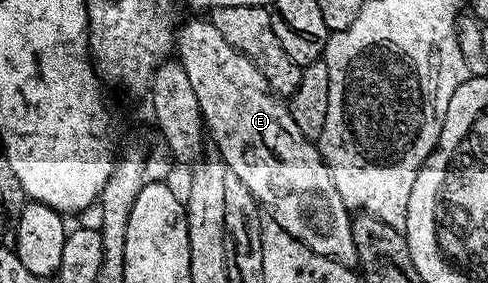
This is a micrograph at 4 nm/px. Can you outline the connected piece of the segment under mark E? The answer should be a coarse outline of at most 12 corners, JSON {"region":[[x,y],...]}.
{"region":[[212,21],[175,58],[228,173],[307,248],[356,267],[318,143]]}

